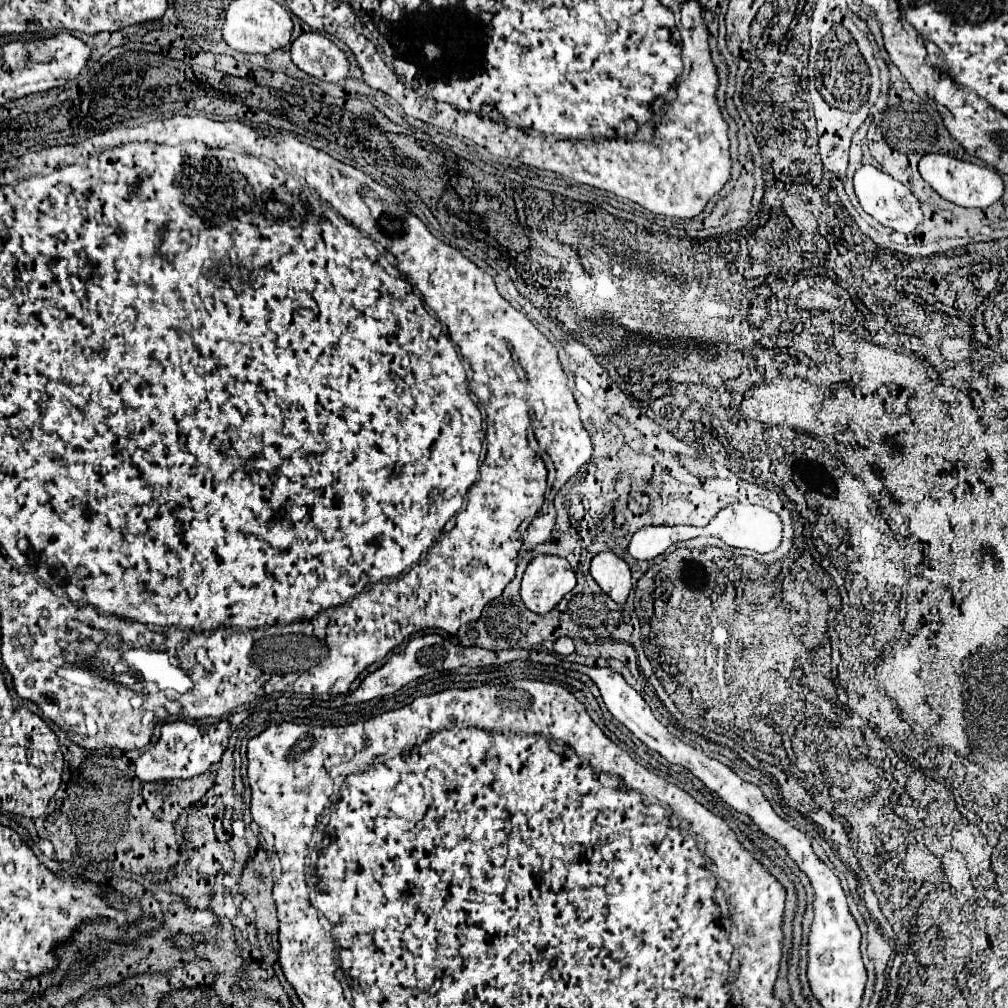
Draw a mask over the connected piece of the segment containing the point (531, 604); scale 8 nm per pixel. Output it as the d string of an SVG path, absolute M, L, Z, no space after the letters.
M537 556L521 580L521 600L535 614L551 612L575 588L575 572L559 556Z

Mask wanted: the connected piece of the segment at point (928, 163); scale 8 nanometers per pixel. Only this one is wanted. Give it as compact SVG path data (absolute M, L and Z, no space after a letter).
M925 154L919 162L919 174L941 198L963 208L987 208L1003 196L1003 180L997 172L945 154Z

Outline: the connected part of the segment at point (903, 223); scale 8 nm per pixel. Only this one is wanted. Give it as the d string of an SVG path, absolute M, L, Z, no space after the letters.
M861 166L855 174L853 174L853 188L855 188L855 196L859 200L859 206L873 216L879 224L893 228L897 232L911 232L921 220L921 208L917 198L913 196L913 192L899 184L895 178L891 178L889 174L877 170L875 166Z

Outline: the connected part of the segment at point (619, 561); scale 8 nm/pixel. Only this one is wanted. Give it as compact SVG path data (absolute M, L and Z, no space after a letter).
M601 552L591 560L591 576L601 590L617 604L625 604L631 592L631 570L627 562L613 552Z

